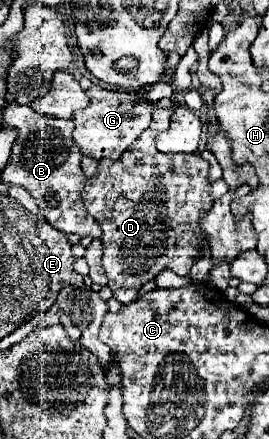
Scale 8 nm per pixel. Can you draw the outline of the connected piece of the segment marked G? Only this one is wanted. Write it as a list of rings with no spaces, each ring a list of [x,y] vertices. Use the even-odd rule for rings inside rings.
[[[93,85],[87,91],[87,97],[91,103],[73,115],[73,123],[75,123],[73,141],[85,157],[91,157],[91,159],[107,157],[117,161],[121,153],[129,149],[129,145],[145,131],[145,127],[149,127],[153,103],[147,103],[143,99],[143,93],[135,95],[135,93],[123,93],[123,91],[107,91],[107,89],[101,89],[99,85]]]

